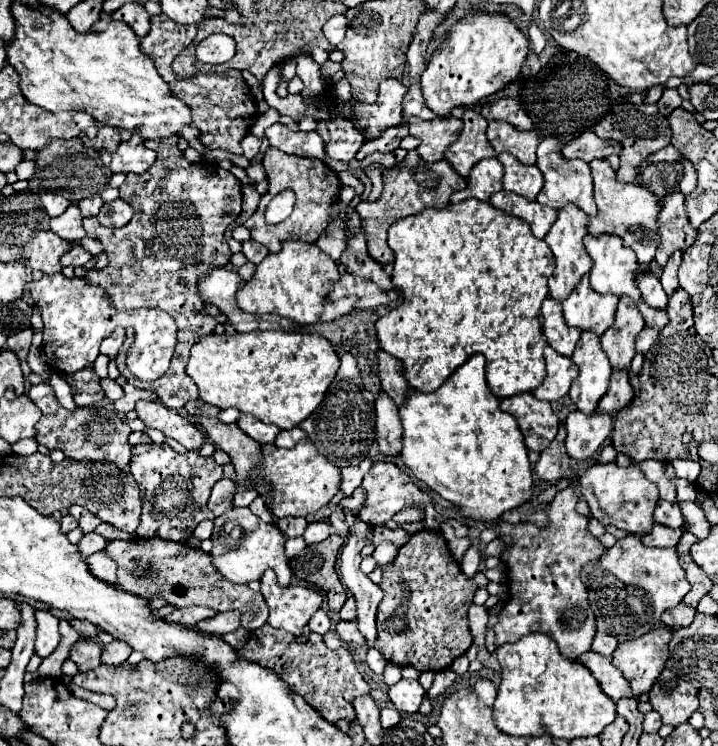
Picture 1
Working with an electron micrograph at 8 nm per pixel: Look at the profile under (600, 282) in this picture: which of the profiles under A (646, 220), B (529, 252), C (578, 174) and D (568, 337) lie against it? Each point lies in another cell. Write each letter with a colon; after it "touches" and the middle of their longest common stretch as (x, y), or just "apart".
A: touches (623, 244)
B: apart
C: apart
D: apart

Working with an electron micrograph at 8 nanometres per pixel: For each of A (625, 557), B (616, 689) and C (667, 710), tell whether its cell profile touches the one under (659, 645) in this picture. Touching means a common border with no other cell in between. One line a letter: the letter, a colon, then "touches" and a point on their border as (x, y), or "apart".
A: touches (640, 636)
B: touches (623, 676)
C: touches (656, 679)

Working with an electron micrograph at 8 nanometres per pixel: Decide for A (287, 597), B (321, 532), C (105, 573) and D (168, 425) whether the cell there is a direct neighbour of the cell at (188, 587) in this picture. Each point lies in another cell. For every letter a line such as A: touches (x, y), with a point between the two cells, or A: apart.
A: touches (266, 605)
B: apart
C: touches (115, 562)
D: apart

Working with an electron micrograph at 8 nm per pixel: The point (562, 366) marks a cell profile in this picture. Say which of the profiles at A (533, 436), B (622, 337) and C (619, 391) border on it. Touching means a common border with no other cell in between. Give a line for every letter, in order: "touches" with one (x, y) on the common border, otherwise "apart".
A: touches (540, 399)
B: apart
C: apart

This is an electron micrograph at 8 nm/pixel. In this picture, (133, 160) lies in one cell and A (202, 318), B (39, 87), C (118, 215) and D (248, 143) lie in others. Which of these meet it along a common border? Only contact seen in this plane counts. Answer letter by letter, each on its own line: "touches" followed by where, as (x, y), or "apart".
A: touches (136, 173)
B: touches (139, 133)
C: apart
D: apart

